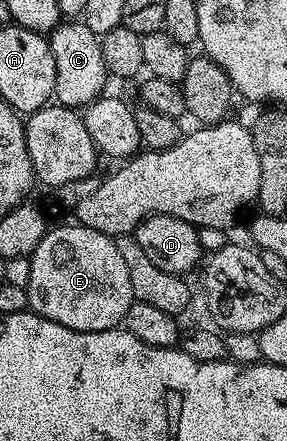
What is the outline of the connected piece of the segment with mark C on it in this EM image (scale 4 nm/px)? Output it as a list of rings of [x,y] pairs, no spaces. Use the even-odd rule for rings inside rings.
[[[72,18],[61,22],[47,37],[50,54],[54,54],[54,74],[56,75],[55,103],[62,108],[83,110],[88,104],[94,103],[99,96],[105,95],[104,88],[110,83],[106,70],[106,62],[102,62],[102,46],[100,37],[90,30],[79,19]]]

